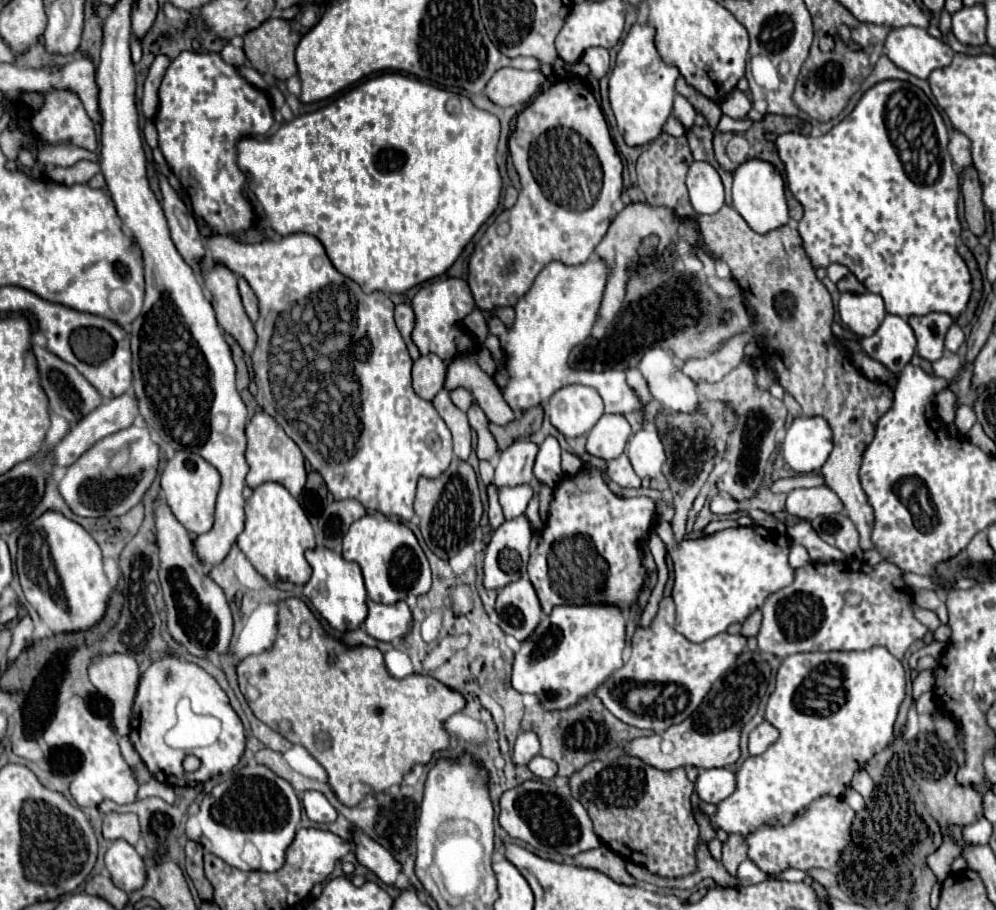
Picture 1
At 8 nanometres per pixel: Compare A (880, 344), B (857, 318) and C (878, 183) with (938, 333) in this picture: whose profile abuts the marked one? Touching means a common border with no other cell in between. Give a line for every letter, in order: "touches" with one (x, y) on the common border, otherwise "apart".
A: touches (913, 332)
B: apart
C: touches (932, 312)

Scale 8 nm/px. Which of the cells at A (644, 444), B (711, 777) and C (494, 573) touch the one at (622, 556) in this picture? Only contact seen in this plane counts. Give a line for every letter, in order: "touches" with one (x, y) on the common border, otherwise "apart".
A: touches (632, 466)
B: apart
C: touches (527, 562)

